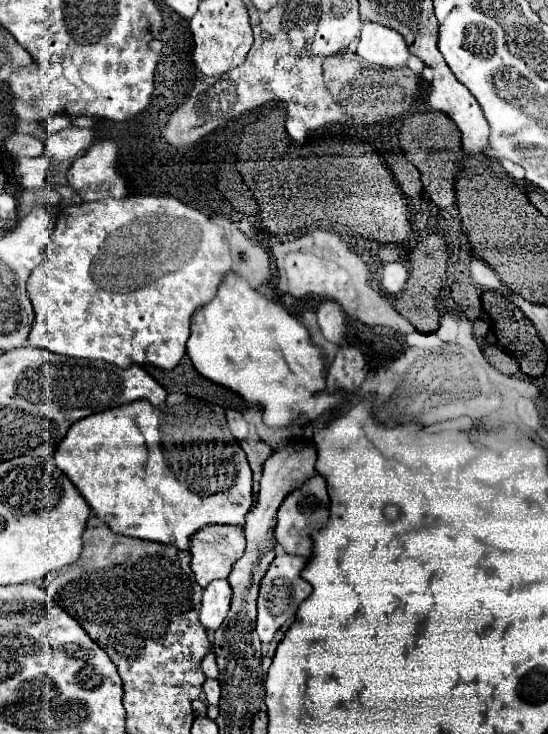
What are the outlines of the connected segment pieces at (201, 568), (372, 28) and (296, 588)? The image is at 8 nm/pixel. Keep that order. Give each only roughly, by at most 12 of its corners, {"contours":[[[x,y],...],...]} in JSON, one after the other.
{"contours":[[[209,524],[189,542],[199,586],[243,556],[241,526]],[[363,24],[357,54],[369,64],[407,68],[399,32]],[[281,554],[261,582],[255,630],[271,642],[313,588],[303,556]]]}

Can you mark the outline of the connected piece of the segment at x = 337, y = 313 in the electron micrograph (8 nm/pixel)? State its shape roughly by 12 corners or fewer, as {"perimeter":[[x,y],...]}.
{"perimeter":[[333,300],[317,308],[317,326],[329,342],[345,334],[345,314]]}

